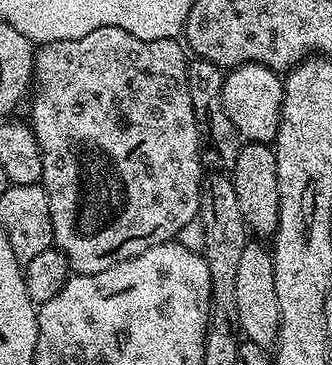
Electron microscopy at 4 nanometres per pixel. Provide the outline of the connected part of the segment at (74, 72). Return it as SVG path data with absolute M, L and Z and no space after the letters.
M99 27L99 28L98 28L98 29L96 29L96 30L95 30L95 31L91 31L91 32L90 32L90 33L88 33L88 34L87 34L87 35L83 35L83 36L82 36L82 37L80 37L80 38L79 38L79 39L71 39L71 40L70 40L70 41L46 41L46 42L44 42L44 44L42 44L42 45L41 45L41 46L40 46L40 48L38 48L38 49L37 49L37 50L36 50L36 53L35 53L35 89L36 89L36 85L37 85L37 94L35 94L35 95L34 95L34 97L33 97L33 110L31 110L31 111L30 111L30 113L29 113L29 117L28 117L28 116L27 116L27 121L28 121L28 124L30 124L30 125L32 125L32 127L33 127L33 134L34 134L34 135L35 135L35 139L36 139L36 140L37 140L37 142L38 142L38 143L39 143L39 151L40 151L40 152L41 152L41 158L42 158L42 159L43 159L43 171L42 171L42 172L41 172L41 180L40 180L40 182L39 182L39 183L40 183L40 185L41 185L41 186L43 186L43 188L45 188L45 190L46 190L46 191L47 191L47 207L48 207L48 208L49 208L49 214L50 214L50 215L51 215L51 231L52 231L52 232L53 232L53 245L54 245L54 246L55 246L55 247L56 247L56 248L57 248L57 249L58 249L58 250L59 250L59 252L61 252L61 254L63 254L63 255L64 255L64 256L65 256L65 258L66 258L66 259L67 259L67 263L68 263L68 264L69 264L69 268L70 268L70 270L72 270L72 272L73 272L73 273L74 273L74 274L77 274L77 275L95 275L95 274L96 274L96 273L98 273L98 272L99 272L99 271L107 271L107 267L115 267L115 263L123 263L123 262L124 262L124 261L126 261L126 260L127 260L127 259L131 259L131 258L132 258L132 257L134 257L134 256L135 256L135 255L139 255L139 254L140 254L140 253L142 253L142 252L143 252L143 251L147 251L147 250L148 250L148 249L150 249L150 248L151 248L151 247L155 247L155 246L156 246L156 245L166 245L166 244L167 244L167 243L168 243L168 242L169 242L169 241L171 241L171 240L174 240L174 238L176 238L176 235L177 235L177 233L178 233L178 232L179 232L179 231L183 231L183 227L187 227L187 223L191 223L191 222L192 222L192 221L196 221L196 220L198 220L198 217L199 217L199 214L200 214L200 212L201 212L201 182L202 182L202 180L203 180L203 172L202 172L202 173L201 173L201 169L202 169L202 170L203 170L203 154L202 154L202 151L201 151L201 140L200 140L200 139L199 139L199 129L198 129L198 127L197 127L197 120L196 120L196 119L195 119L195 111L194 111L194 110L193 110L193 108L192 108L192 107L191 107L191 91L187 91L187 71L188 71L188 70L189 70L189 62L190 62L190 58L189 58L189 57L188 57L188 56L186 56L186 57L185 57L185 53L186 53L186 54L187 54L187 49L186 49L186 46L185 46L185 45L184 45L184 44L182 44L182 42L181 42L181 41L180 41L180 40L177 40L177 39L174 39L174 38L172 38L172 37L168 37L168 38L167 38L167 39L155 39L155 40L154 40L154 41L144 41L144 40L143 40L143 39L135 39L135 35L131 35L131 34L130 34L130 33L128 33L128 32L127 32L127 31L123 31L123 30L122 30L122 29L120 29L120 28L119 28L119 27Z

